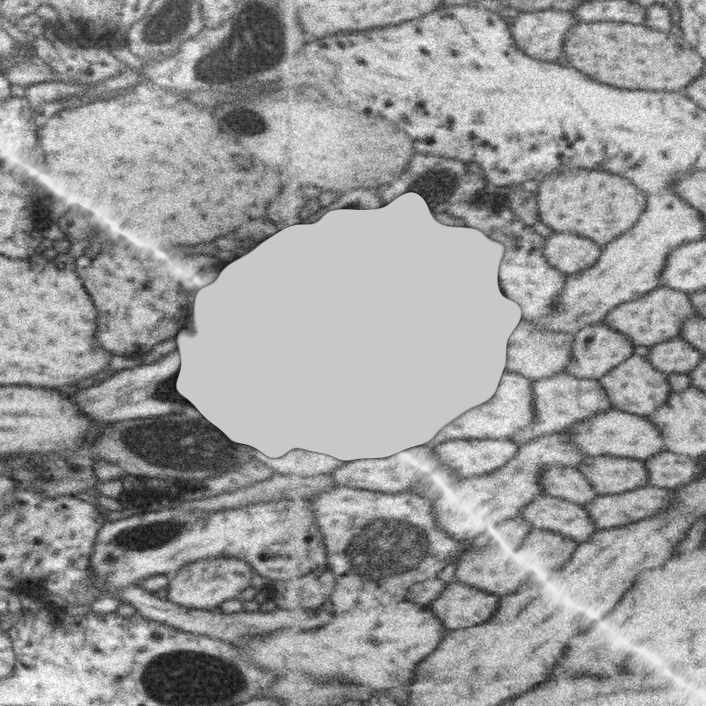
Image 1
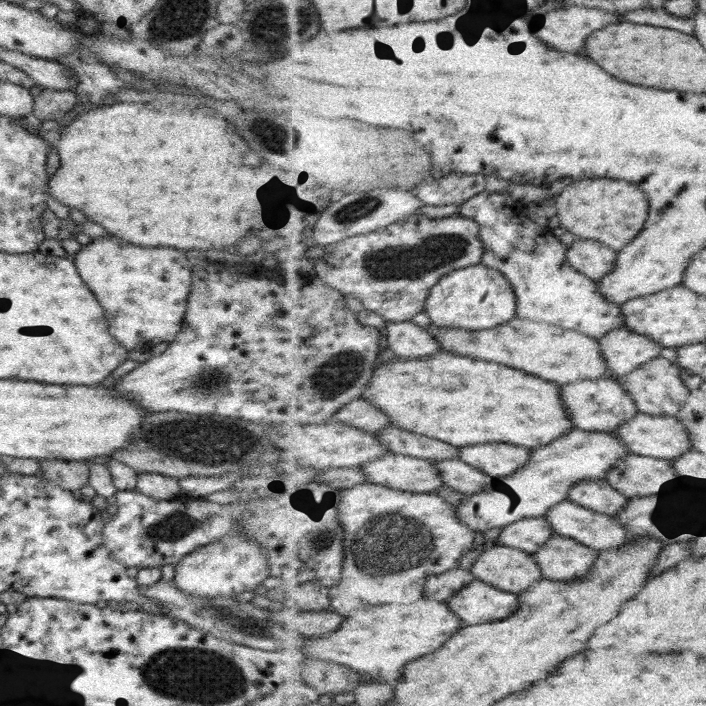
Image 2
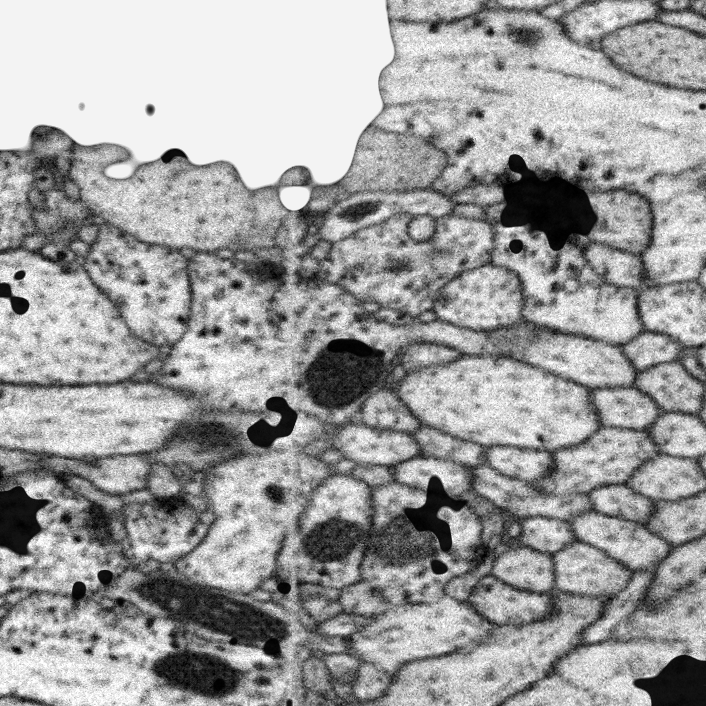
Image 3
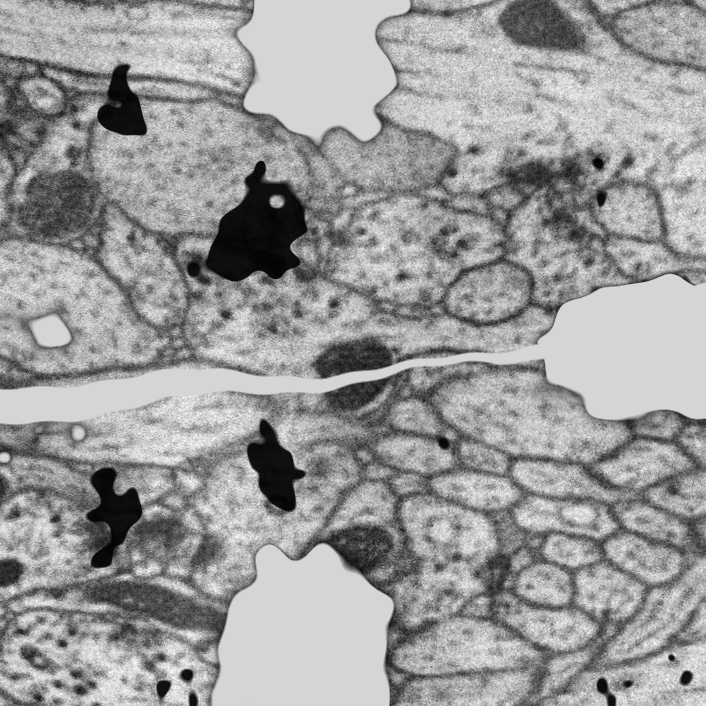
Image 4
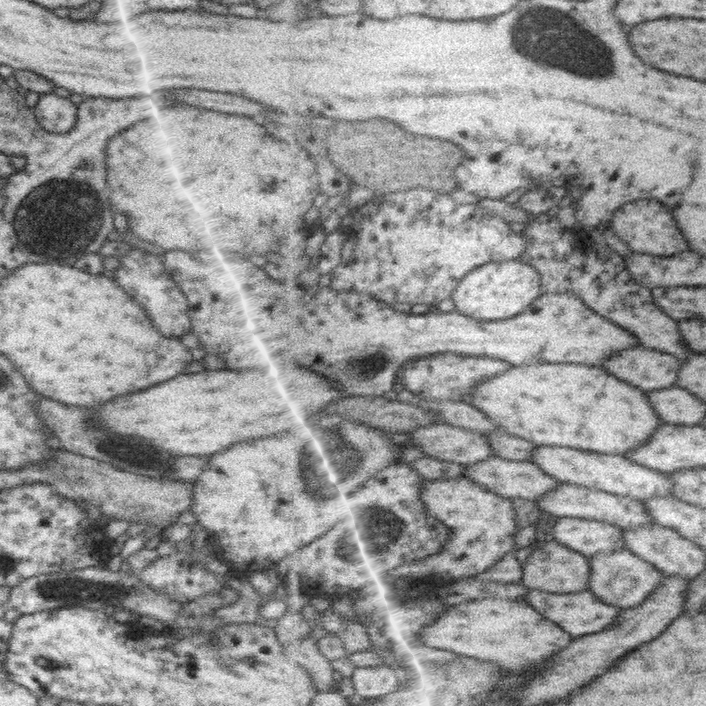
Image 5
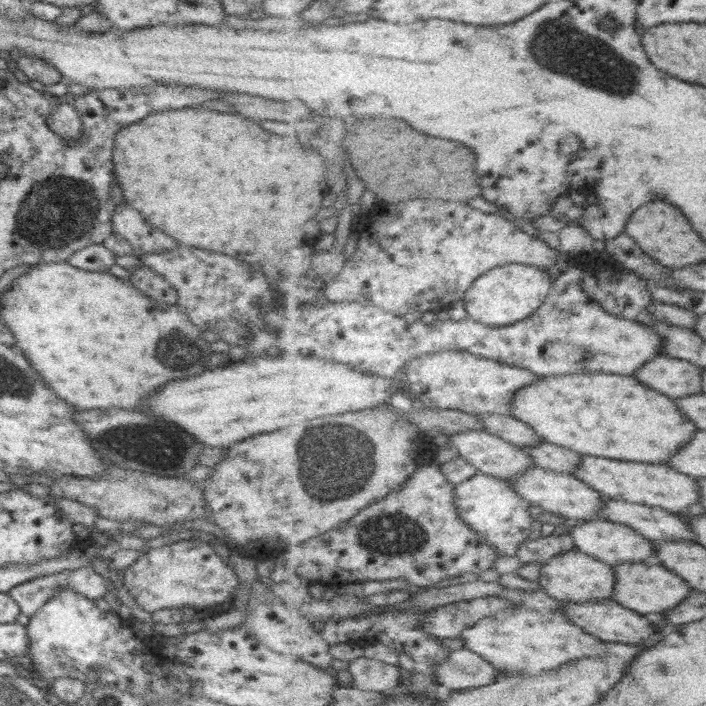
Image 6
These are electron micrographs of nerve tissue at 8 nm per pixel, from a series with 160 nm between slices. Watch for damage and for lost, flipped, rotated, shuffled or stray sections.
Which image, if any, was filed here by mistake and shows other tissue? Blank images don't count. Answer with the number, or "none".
none

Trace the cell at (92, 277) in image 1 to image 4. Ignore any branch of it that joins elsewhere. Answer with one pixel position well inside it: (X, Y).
(143, 263)

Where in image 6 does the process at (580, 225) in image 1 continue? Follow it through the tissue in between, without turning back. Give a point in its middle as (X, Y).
(661, 229)

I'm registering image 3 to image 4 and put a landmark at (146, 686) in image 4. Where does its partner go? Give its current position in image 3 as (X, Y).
(144, 676)

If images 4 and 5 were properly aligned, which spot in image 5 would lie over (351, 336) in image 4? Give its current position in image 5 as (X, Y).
(350, 336)

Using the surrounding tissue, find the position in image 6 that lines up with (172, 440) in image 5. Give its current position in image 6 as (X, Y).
(170, 436)

